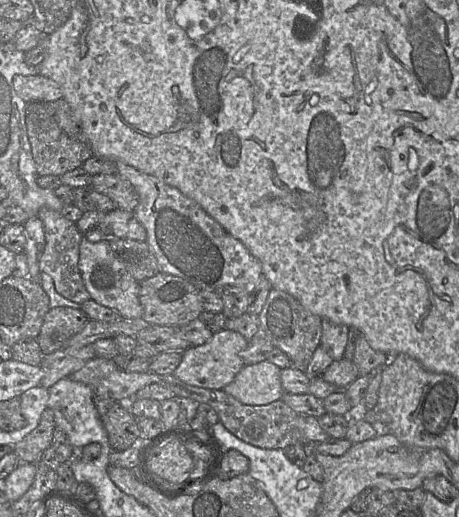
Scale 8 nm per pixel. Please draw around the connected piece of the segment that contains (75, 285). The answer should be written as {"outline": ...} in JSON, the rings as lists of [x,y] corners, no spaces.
{"outline":[[[44,207],[39,210],[38,217],[43,223],[46,240],[40,258],[40,272],[52,277],[56,291],[66,299],[79,304],[91,299],[79,270],[80,244],[83,234],[74,222],[66,219],[58,211]]]}

